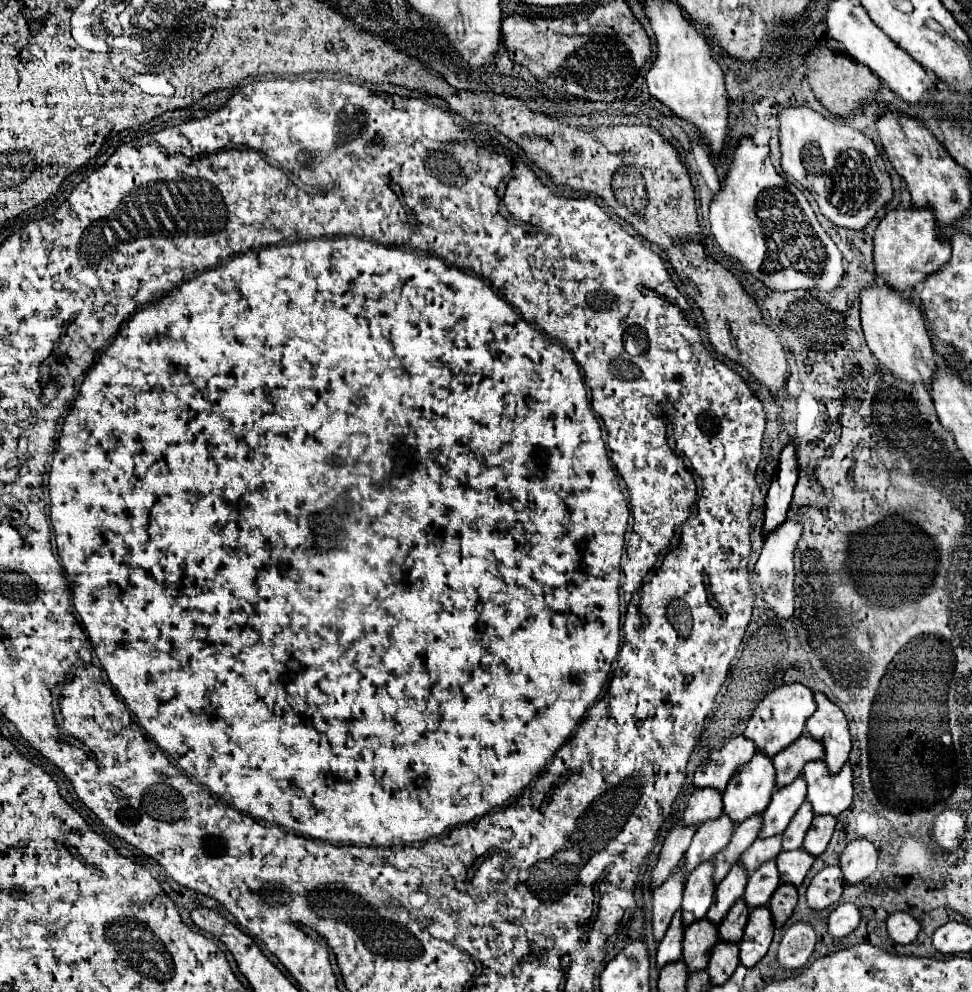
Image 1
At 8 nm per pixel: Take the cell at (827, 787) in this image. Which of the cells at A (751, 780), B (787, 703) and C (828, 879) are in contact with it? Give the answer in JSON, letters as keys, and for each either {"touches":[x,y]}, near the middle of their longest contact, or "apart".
{"A":"apart","B":"apart","C":"apart"}

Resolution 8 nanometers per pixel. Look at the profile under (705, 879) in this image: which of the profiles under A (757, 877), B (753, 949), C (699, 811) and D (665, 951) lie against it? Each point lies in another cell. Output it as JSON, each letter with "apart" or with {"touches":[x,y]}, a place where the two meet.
{"A":"apart","B":"apart","C":"apart","D":{"touches":[681,918]}}

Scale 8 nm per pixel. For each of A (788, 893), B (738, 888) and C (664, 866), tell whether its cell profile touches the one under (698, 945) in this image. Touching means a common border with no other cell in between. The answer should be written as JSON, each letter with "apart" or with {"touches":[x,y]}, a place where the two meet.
{"A":"apart","B":{"touches":[711,921]},"C":"apart"}

